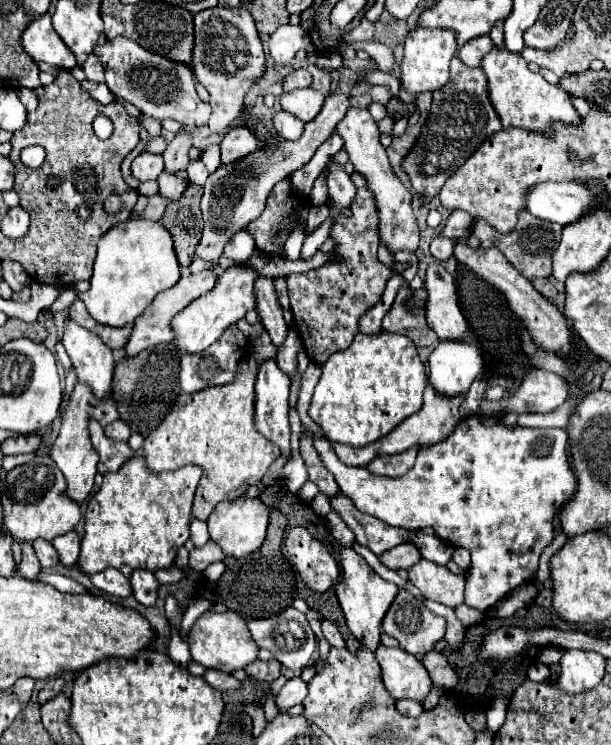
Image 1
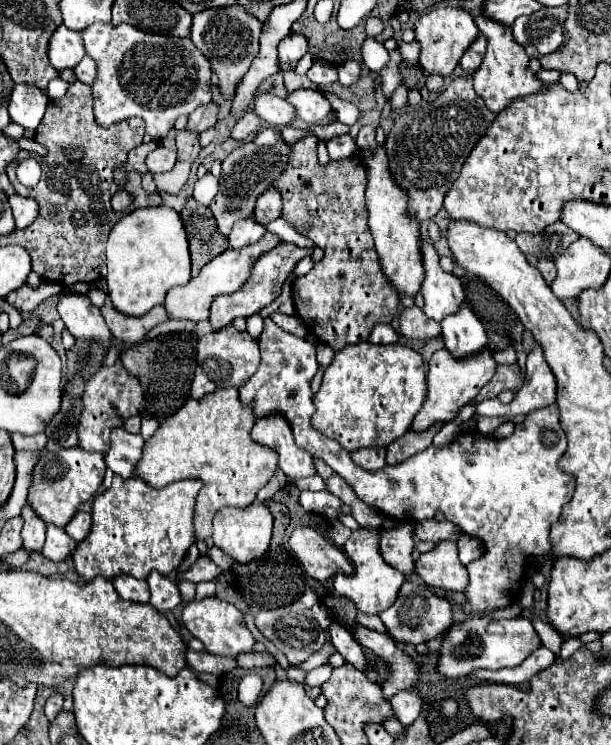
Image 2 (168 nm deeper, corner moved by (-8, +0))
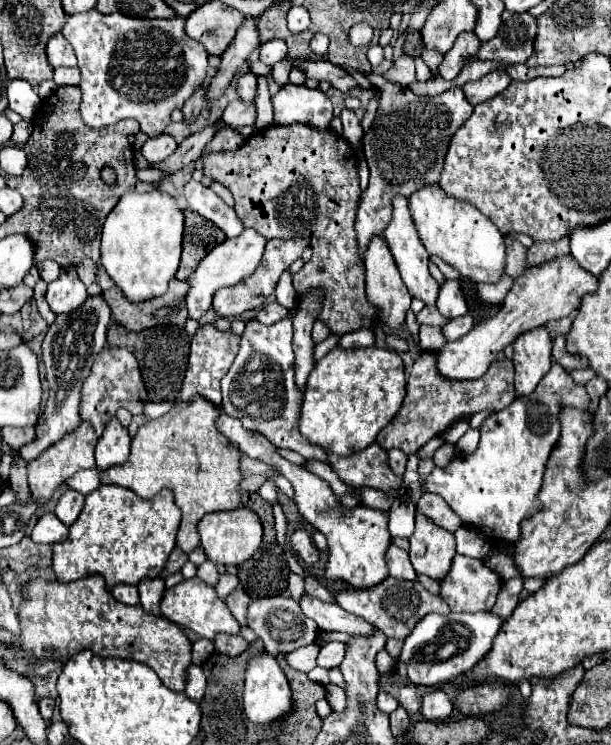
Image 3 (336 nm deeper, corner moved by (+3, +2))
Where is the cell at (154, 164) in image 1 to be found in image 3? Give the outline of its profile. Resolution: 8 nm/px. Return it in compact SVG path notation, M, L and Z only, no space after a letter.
M163 134L163 136L157 136L157 138L149 138L143 144L141 154L149 164L157 164L157 162L163 162L165 158L169 158L175 152L175 148L177 148L175 140L167 134Z

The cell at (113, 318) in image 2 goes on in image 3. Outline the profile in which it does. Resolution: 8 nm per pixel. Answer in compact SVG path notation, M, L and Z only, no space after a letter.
M173 278L169 282L169 290L163 296L151 298L141 304L127 302L119 288L105 290L103 298L111 308L111 318L115 324L125 326L131 332L141 332L159 324L183 326L187 320L187 310L183 304L183 296L187 290L187 282L179 282Z

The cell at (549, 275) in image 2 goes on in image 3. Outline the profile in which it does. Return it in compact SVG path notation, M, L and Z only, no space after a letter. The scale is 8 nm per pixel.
M505 236L505 244L507 244L507 268L505 272L511 276L511 278L519 278L527 266L527 248L511 238L511 236Z

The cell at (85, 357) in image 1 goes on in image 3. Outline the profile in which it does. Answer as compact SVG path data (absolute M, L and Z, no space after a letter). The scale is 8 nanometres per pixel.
M75 266L61 270L61 276L47 288L47 304L55 314L71 314L79 310L87 298L85 284L79 280Z

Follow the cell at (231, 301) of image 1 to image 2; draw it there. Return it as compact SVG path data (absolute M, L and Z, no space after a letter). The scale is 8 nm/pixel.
M280 242L272 252L266 252L264 256L260 256L260 262L256 262L256 268L252 270L252 276L250 276L248 284L244 284L244 288L240 292L234 292L230 296L218 296L212 302L212 312L210 312L210 324L212 324L212 328L220 330L220 328L228 326L234 318L238 318L238 316L248 318L248 316L260 312L270 302L274 302L280 296L282 284L286 282L286 278L294 270L294 266L302 258L306 258L306 256L308 256L306 248L300 248L300 246L288 244L288 242Z

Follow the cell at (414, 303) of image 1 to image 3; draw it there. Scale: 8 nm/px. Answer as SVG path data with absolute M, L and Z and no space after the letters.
M425 306L419 314L415 314L415 318L417 318L417 324L419 326L443 326L443 324L447 324L447 320L437 312L437 308L435 306Z

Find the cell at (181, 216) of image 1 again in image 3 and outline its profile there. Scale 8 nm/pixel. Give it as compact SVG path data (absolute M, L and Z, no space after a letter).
M185 208L185 234L183 234L183 256L177 272L177 280L187 280L187 276L197 268L197 264L209 254L209 250L225 240L225 234L209 220L201 218L197 212Z

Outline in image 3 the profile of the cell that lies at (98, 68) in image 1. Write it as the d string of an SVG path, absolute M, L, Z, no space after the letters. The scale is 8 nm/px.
M55 68L53 82L57 86L77 86L79 84L79 68Z

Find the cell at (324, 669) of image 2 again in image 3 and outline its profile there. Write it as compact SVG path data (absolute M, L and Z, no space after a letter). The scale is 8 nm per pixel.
M329 642L321 648L321 652L317 656L317 666L321 666L321 668L339 666L343 662L343 656L345 656L345 644L343 642Z

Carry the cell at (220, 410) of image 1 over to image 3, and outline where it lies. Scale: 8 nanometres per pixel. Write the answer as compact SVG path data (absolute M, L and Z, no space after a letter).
M201 396L189 402L177 402L165 416L145 422L137 430L131 440L131 454L127 462L101 472L103 484L125 486L135 494L141 494L141 498L153 498L159 490L171 488L175 502L183 512L177 546L185 554L199 546L197 522L205 514L241 506L241 452L217 430L221 412L221 406L213 406Z

